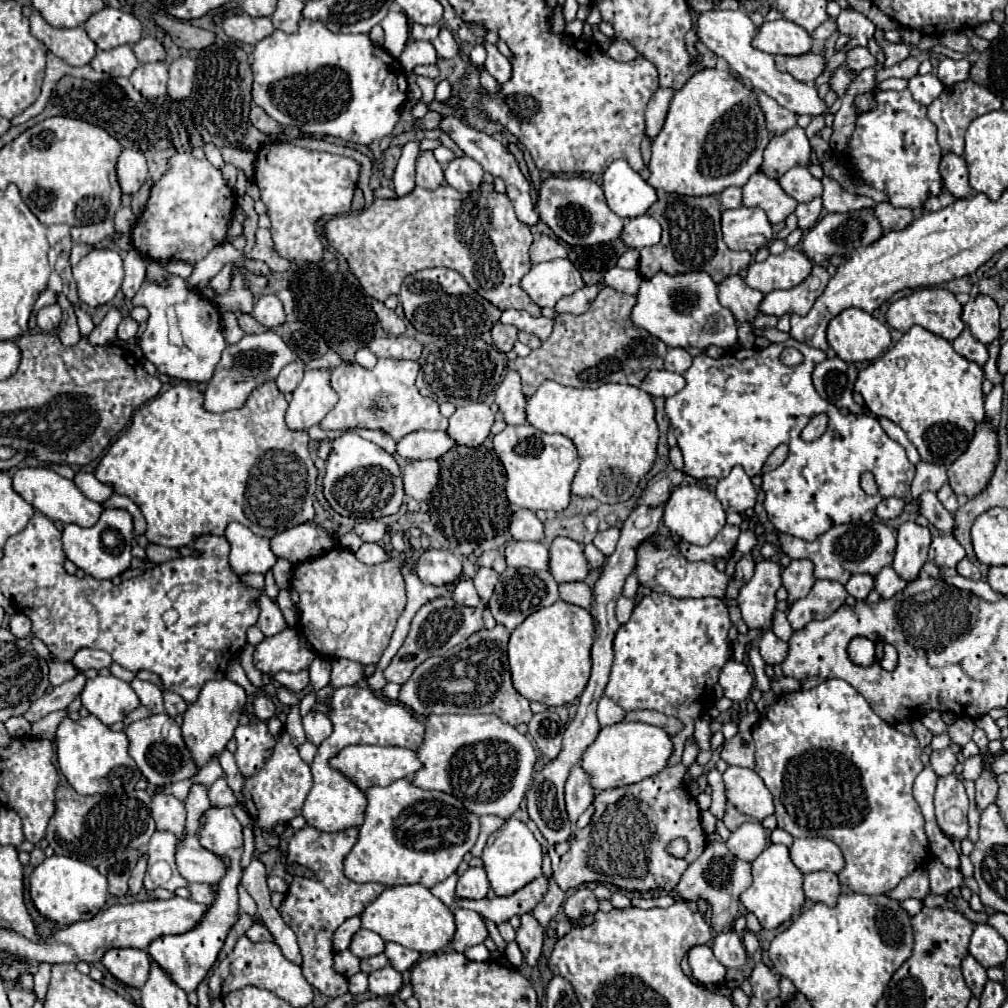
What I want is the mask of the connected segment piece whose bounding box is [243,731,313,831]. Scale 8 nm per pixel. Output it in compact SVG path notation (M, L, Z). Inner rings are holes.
M283 731L265 767L257 775L245 779L245 809L257 827L263 827L263 831L271 831L275 823L287 823L301 813L303 801L311 791L311 785L313 779L309 765L299 757L299 751L291 745L287 731Z

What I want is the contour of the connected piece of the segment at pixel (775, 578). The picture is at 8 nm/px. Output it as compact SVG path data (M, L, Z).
M763 559L755 567L755 575L747 581L737 597L743 621L749 629L771 631L773 615L777 609L777 589L783 585L781 581L783 567L771 559Z

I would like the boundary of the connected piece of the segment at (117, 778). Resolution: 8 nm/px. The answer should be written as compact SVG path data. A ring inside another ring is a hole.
M95 715L77 721L65 717L55 733L57 763L69 785L81 795L97 795L111 791L133 791L141 779L141 771L129 755L129 739L125 731L113 731Z

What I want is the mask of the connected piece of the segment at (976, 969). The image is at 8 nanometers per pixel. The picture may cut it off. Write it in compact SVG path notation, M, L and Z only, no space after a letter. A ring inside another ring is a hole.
M967 955L967 957L963 959L961 969L963 969L963 977L965 977L965 983L969 985L971 993L973 993L975 997L979 997L979 995L983 993L983 985L985 985L985 981L987 981L987 973L985 973L985 969L983 969L971 955Z

